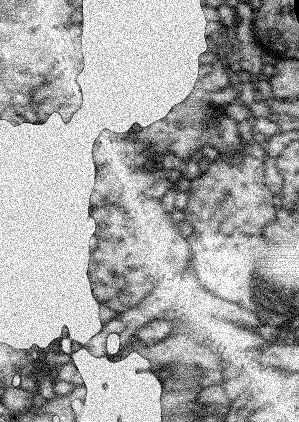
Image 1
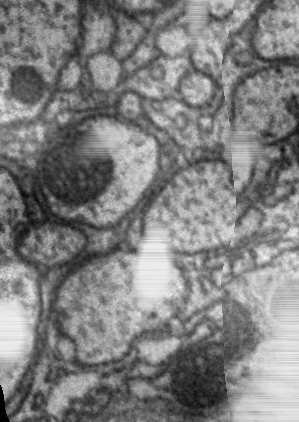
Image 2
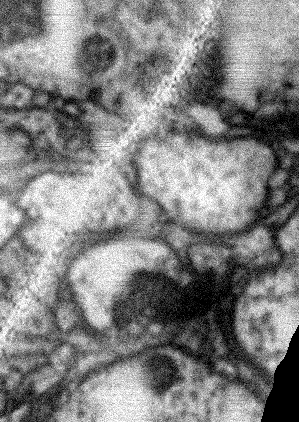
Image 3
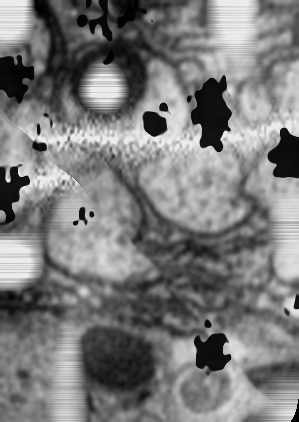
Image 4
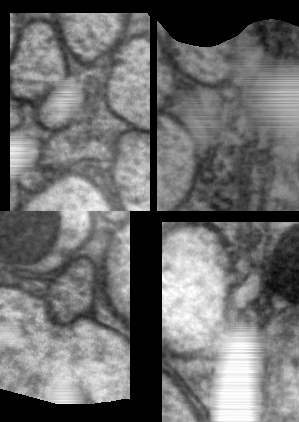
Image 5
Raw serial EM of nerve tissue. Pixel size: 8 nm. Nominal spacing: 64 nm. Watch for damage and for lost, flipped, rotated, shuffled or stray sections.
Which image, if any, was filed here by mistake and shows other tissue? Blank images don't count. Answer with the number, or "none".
1

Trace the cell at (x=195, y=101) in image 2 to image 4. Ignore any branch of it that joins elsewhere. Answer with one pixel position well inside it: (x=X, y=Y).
(x=254, y=98)

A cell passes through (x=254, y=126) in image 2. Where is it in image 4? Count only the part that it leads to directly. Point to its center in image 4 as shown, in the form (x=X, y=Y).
(x=289, y=185)

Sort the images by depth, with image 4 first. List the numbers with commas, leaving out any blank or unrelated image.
4, 5, 3, 2

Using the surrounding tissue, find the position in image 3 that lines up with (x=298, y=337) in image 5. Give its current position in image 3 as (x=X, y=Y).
(x=263, y=79)

